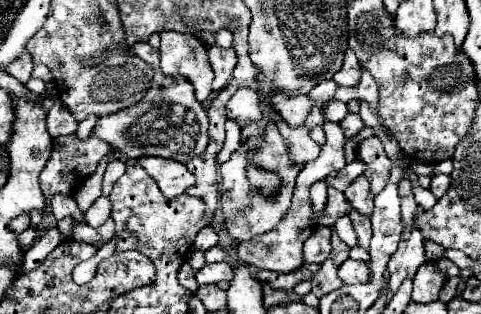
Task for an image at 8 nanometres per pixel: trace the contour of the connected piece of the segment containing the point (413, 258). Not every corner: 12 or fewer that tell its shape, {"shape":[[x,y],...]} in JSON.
{"shape":[[410,236],[398,244],[388,262],[388,288],[414,278],[426,262],[424,238]]}

